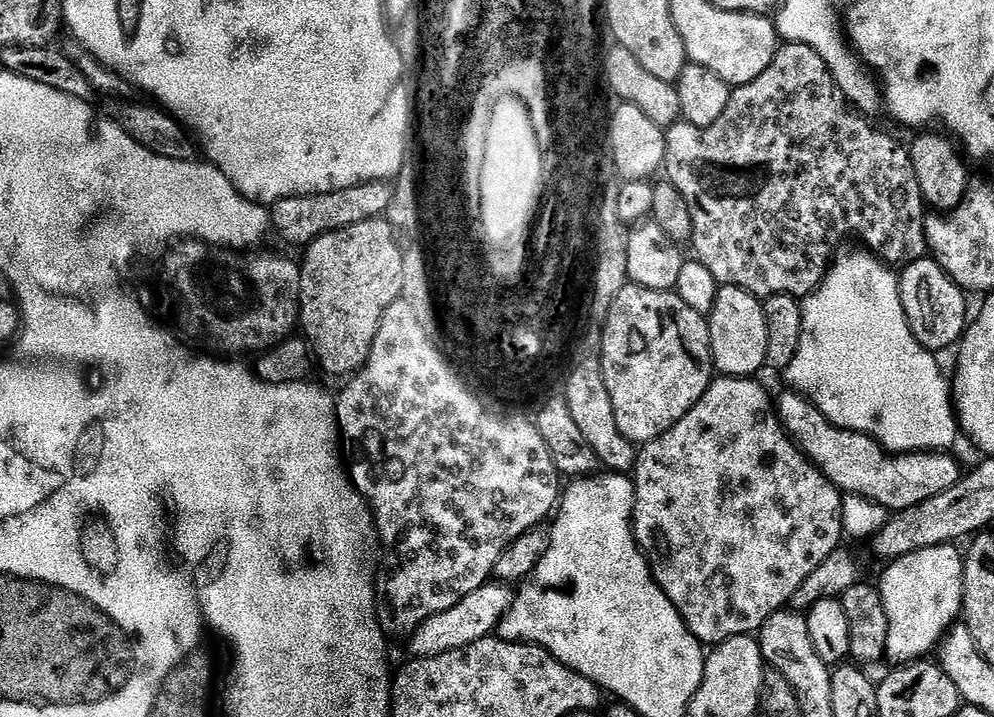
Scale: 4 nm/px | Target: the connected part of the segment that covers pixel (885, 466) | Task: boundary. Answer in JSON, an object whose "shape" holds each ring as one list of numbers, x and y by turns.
{"shape":[[795,390,785,393,778,400,778,414,784,421,784,428,816,469,841,493,862,496,895,514,905,512,910,506,918,506,918,502,926,502,926,498,934,498,934,494,950,490,962,475,962,469,947,451,893,454,865,432,851,432,849,428,830,423,808,397]]}

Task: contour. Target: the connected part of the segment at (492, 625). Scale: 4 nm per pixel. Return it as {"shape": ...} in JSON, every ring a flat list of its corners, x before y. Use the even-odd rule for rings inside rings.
{"shape":[[500,582,483,584,478,590,474,590,474,594,466,594,466,598,458,602,458,606,422,621,407,641,411,655,416,658,437,656,485,640,499,629,500,621,512,607,513,599,514,592,511,587]]}

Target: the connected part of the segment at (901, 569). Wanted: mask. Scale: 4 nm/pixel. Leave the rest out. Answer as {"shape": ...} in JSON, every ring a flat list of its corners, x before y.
{"shape":[[956,544,930,546,893,560,885,567,888,569,878,580,878,587,886,606,886,618,890,622,887,659,893,660,893,665,907,666,923,661,927,652,935,653,949,629,961,619,964,556,958,549]]}

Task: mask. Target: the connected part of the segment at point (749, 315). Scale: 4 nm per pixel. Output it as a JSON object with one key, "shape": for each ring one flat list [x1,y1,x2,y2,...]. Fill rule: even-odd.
{"shape":[[725,284,718,290,716,305,707,322,712,343,712,362,720,376,752,378,760,367,768,364,766,314,761,297,733,284]]}

